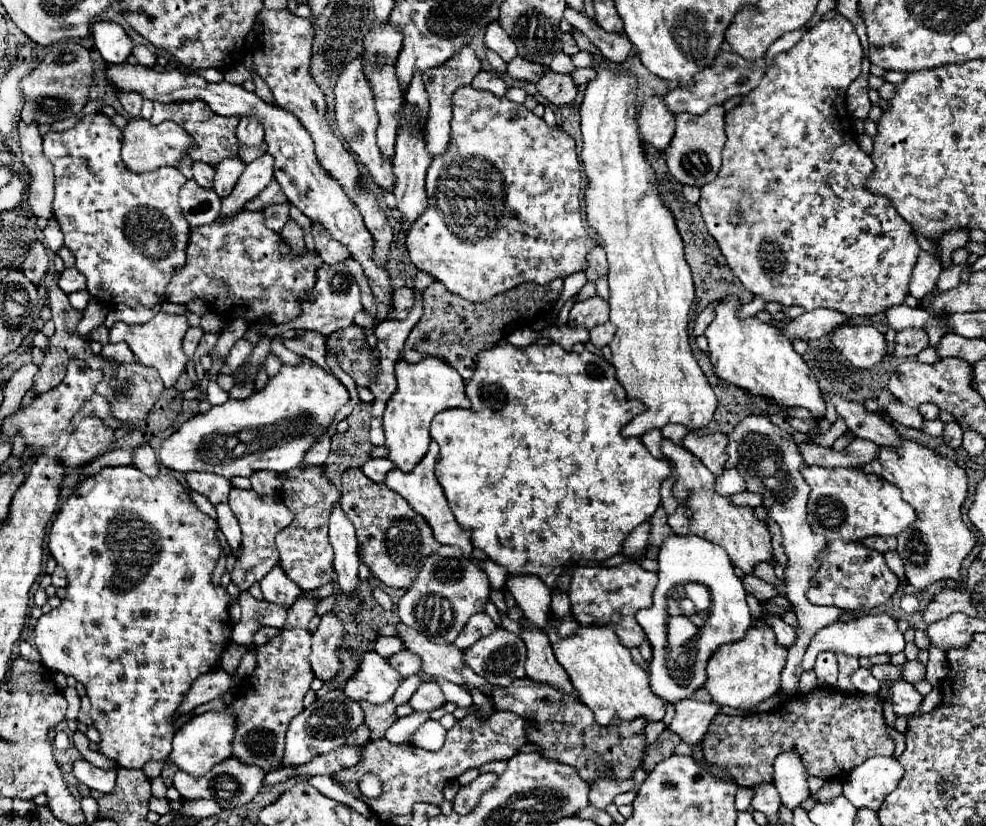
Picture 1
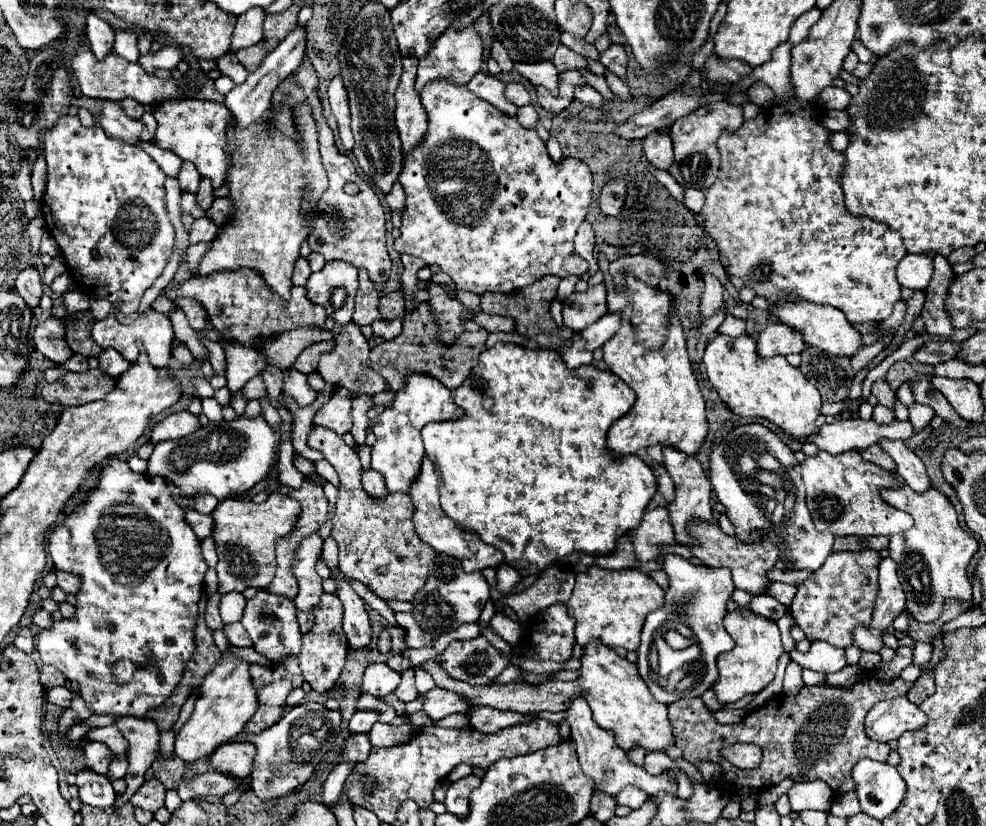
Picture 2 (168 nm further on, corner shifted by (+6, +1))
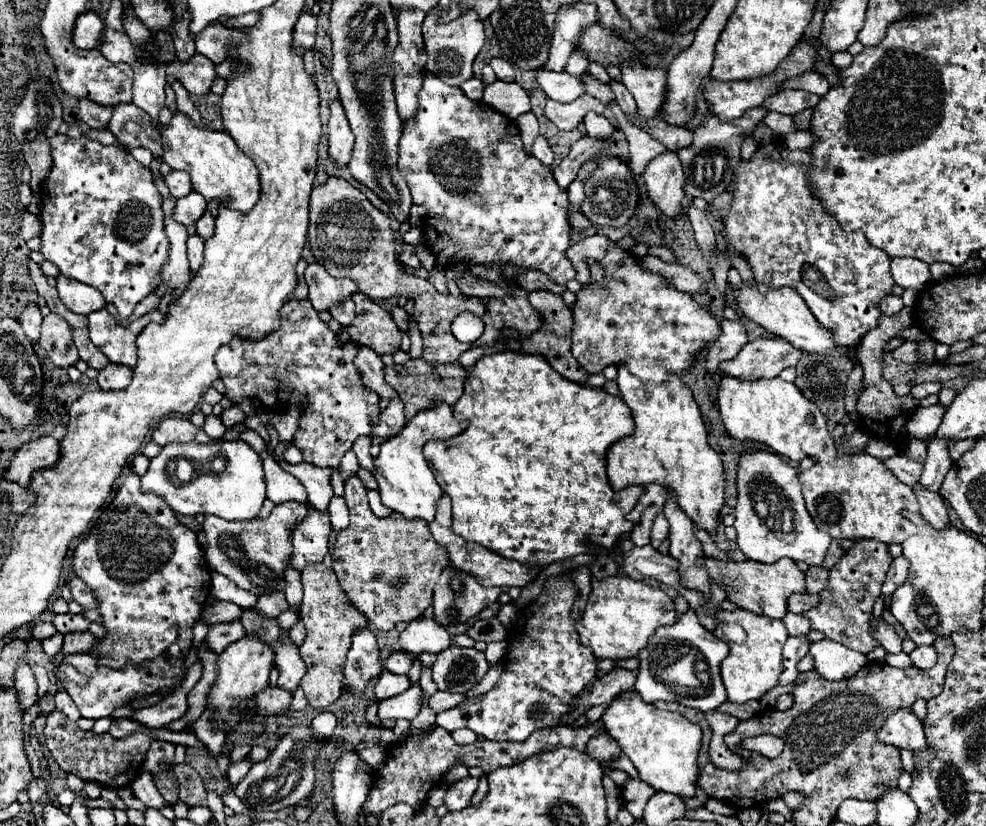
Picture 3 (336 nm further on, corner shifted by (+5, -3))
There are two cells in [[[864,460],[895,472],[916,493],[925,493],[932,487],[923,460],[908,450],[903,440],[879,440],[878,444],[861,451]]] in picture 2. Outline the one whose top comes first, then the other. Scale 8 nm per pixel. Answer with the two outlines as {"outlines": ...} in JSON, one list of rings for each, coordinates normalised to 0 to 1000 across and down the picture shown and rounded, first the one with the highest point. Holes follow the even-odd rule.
{"outlines":[[[[891,533],[890,539],[908,557],[908,574],[914,576],[925,594],[938,597],[946,588],[936,557],[929,547],[921,545],[916,533]]],[[[890,538],[877,542],[877,545],[873,546],[873,551],[879,559],[888,562],[888,564],[895,565],[901,570],[907,571],[910,567],[909,559],[906,557],[905,552],[900,550],[898,545],[895,545]]]]}

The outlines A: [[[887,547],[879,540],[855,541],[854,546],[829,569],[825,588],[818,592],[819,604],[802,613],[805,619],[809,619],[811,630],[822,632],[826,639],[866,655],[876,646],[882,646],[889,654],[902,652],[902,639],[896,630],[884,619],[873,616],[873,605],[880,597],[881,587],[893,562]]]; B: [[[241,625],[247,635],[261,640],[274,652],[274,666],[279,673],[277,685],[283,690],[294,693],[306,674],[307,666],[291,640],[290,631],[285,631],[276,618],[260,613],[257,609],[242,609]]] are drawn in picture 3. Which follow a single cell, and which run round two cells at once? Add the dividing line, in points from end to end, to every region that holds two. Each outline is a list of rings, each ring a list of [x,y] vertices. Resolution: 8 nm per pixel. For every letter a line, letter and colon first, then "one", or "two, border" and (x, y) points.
A: two, border (873, 617), (870, 619), (874, 631), (873, 636), (880, 645)
B: one

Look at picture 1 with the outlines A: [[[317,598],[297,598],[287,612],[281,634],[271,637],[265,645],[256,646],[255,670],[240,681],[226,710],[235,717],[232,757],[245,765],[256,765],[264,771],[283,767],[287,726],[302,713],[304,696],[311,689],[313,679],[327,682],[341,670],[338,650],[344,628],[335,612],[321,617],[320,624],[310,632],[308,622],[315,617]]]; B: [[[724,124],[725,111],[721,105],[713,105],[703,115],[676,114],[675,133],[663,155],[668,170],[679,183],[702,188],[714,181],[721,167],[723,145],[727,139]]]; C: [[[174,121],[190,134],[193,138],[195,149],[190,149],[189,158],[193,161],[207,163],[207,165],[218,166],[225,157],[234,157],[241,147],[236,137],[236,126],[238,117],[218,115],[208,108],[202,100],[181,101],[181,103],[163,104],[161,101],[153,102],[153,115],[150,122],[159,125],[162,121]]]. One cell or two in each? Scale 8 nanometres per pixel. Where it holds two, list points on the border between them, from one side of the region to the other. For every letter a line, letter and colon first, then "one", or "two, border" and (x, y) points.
A: two, border (311, 632), (308, 659), (315, 676)
B: one
C: one

